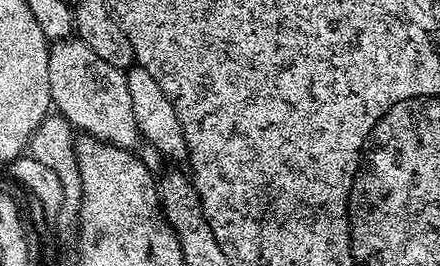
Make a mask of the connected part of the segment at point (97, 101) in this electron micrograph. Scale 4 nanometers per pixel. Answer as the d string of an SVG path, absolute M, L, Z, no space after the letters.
M72 36L50 43L49 88L54 109L62 114L76 131L120 146L123 150L131 150L135 145L140 145L141 135L137 128L137 120L133 120L133 106L129 104L129 90L124 71L101 60L80 38Z

